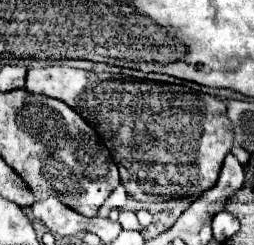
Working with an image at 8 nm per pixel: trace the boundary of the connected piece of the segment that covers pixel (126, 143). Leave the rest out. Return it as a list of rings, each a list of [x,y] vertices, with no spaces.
[[[48,66],[30,68],[24,88],[32,94],[58,98],[80,112],[112,150],[126,194],[140,202],[158,204],[210,190],[234,142],[234,126],[220,98],[170,94],[164,92],[162,82],[118,80],[112,74]]]

